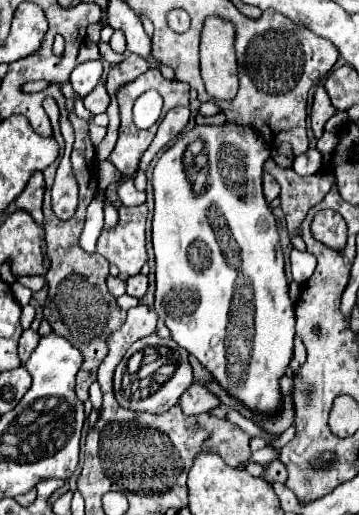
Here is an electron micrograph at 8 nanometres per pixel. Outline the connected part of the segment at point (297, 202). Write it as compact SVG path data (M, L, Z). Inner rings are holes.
M268 159L266 171L270 171L282 187L280 207L286 215L290 235L300 231L300 223L304 221L308 209L322 201L334 185L334 173L330 169L324 169L322 173L314 173L310 177L300 177L294 169L280 169L272 159Z

